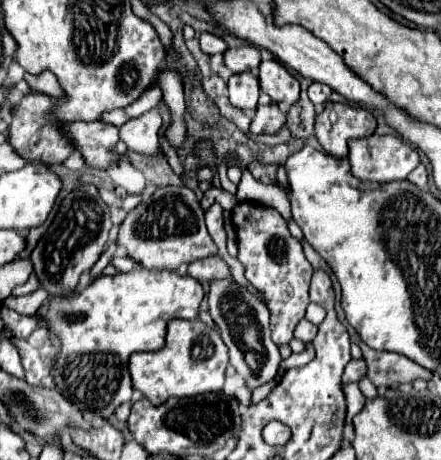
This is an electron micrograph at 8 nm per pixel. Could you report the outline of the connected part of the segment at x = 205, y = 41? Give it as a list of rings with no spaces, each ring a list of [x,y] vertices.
[[[201,33],[201,49],[203,49],[203,53],[207,53],[207,55],[217,55],[217,53],[225,53],[225,49],[227,49],[227,43],[221,39],[221,37],[217,37],[217,35],[211,35],[211,33]]]

